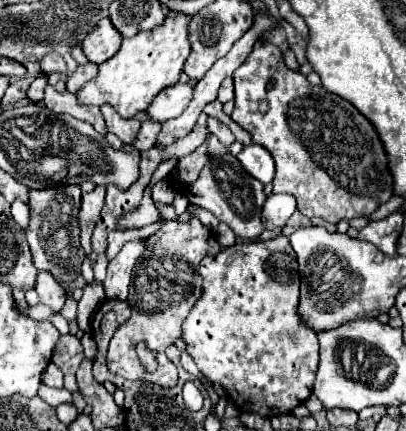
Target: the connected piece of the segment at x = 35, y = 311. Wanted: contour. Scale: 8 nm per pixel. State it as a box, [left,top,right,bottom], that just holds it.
[16,304,54,320]

